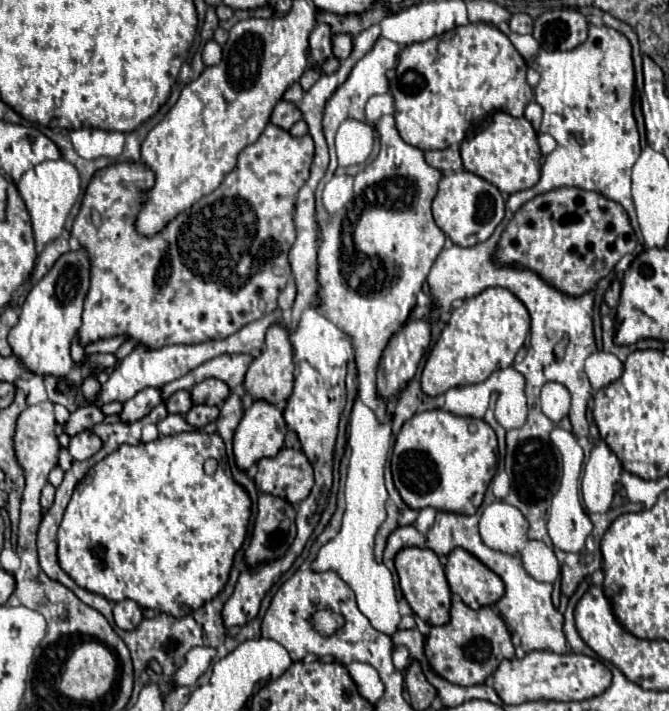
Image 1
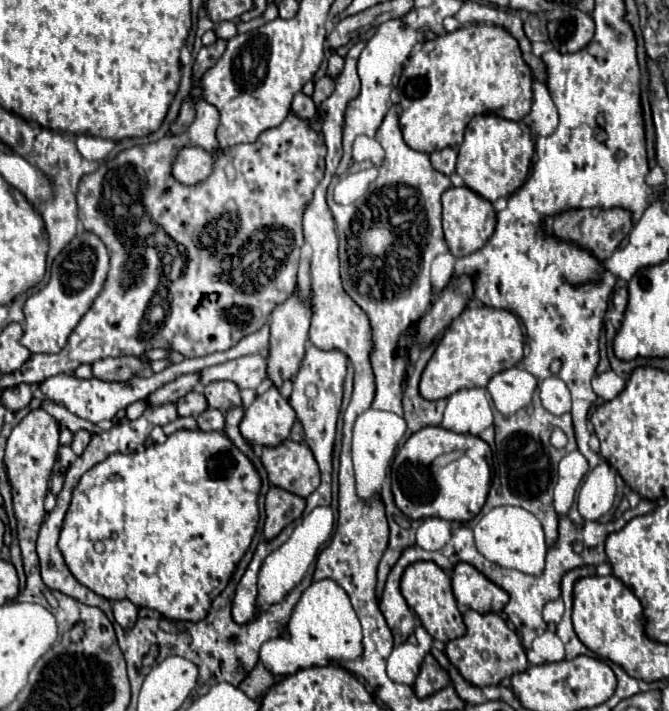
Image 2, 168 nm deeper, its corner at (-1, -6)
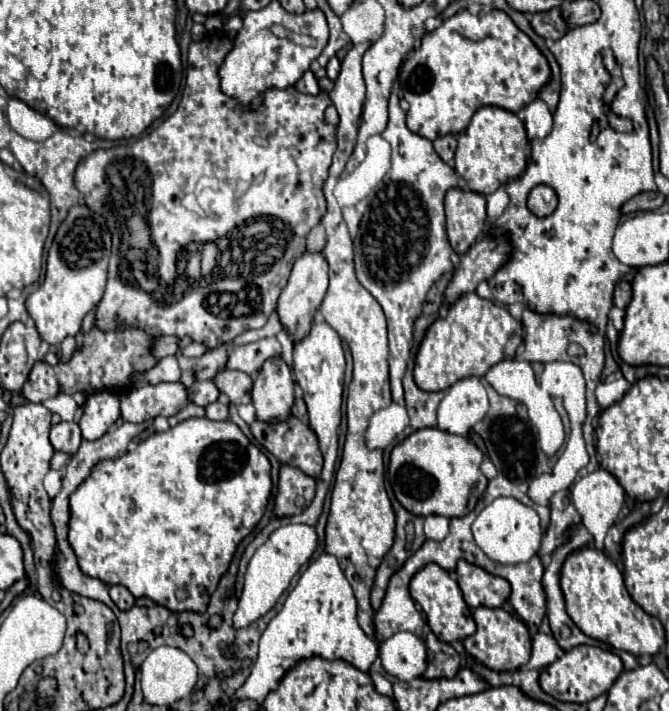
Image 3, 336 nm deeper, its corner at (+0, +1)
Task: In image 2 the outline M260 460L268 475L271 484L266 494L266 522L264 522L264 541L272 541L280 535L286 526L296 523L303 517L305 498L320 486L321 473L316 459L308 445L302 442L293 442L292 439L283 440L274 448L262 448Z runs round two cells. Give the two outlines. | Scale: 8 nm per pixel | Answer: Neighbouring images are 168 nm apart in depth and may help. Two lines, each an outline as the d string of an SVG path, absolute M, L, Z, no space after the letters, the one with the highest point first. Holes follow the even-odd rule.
M287 439L274 448L263 447L259 458L271 487L305 499L320 486L319 466L304 441Z
M271 487L266 494L266 522L264 522L264 541L272 541L286 526L296 523L303 517L305 499L286 490Z

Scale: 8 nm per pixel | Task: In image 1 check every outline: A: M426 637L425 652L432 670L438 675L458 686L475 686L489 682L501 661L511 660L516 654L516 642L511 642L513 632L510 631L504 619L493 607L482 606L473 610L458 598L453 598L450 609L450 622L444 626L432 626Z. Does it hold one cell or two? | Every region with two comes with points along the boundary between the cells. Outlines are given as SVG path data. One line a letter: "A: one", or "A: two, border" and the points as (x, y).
A: one

